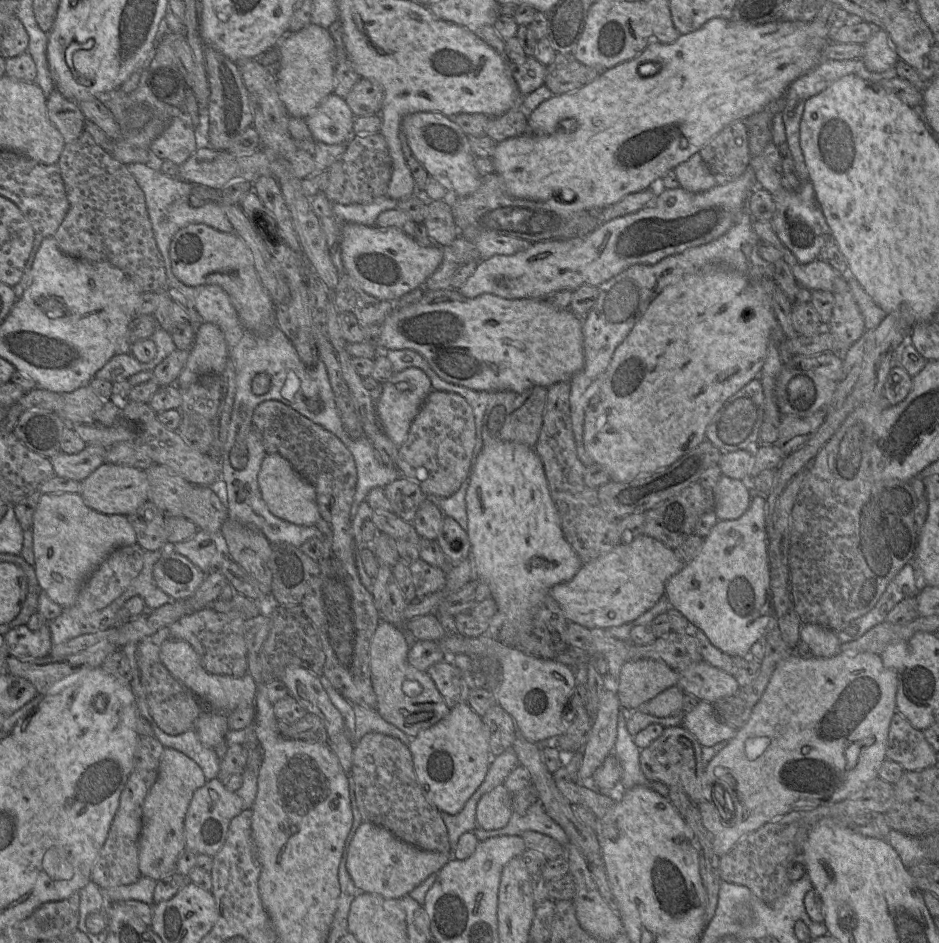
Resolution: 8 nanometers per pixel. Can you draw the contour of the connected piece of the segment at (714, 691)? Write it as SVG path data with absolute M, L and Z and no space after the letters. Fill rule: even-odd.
M701 659L681 670L675 670L678 673L678 686L684 693L709 702L711 704L720 699L733 695L739 688L736 678Z

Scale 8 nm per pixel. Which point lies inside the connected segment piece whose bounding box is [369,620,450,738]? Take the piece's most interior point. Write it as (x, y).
(408, 698)

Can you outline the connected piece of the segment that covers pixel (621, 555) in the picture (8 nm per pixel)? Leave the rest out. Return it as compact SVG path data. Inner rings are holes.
M641 534L630 543L621 543L610 552L582 564L569 580L554 585L550 594L568 622L587 628L609 629L637 619L665 595L667 581L685 564L673 549Z

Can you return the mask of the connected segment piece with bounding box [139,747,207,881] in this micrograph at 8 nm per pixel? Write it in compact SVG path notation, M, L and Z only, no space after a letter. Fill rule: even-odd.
M164 747L158 777L143 805L139 838L139 869L142 876L159 881L177 872L177 861L186 848L184 823L194 792L207 782L201 767L182 752Z

